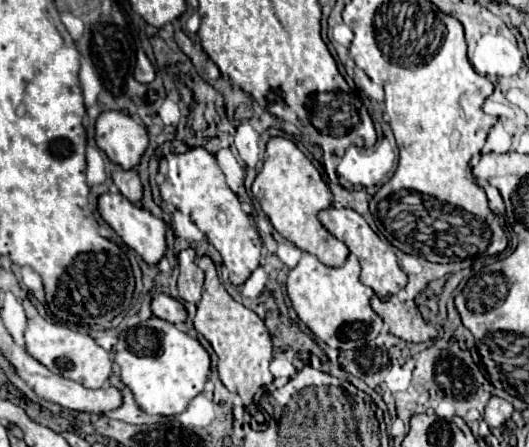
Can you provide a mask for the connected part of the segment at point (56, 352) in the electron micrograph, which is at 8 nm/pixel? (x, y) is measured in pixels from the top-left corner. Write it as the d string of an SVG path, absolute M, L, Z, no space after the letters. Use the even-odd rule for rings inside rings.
M29 299L23 301L23 307L25 307L25 313L27 313L25 347L27 347L27 353L33 359L37 359L49 371L63 375L67 379L73 379L73 381L89 387L89 389L99 389L107 383L111 369L113 369L113 361L111 361L109 351L99 347L93 337L89 337L87 333L80 329L43 319Z

